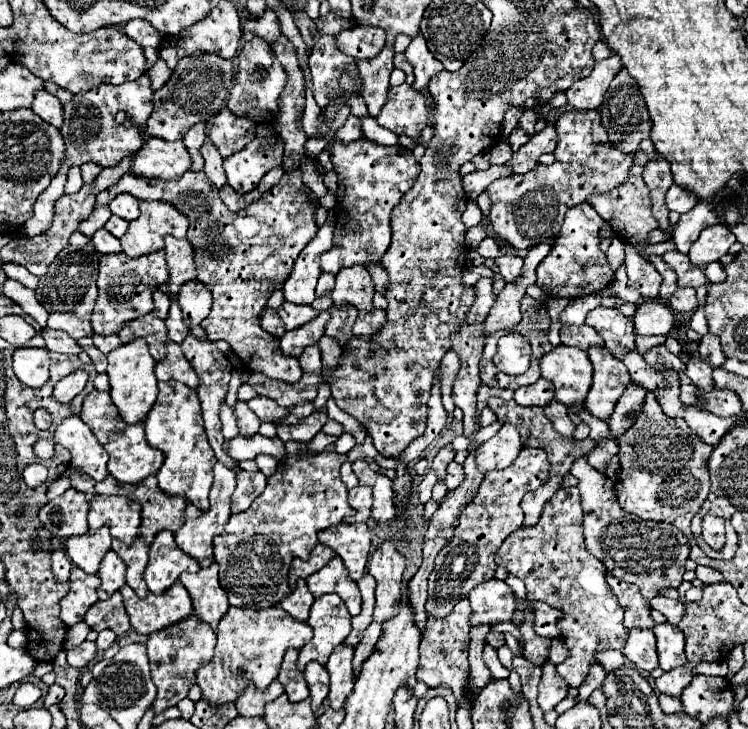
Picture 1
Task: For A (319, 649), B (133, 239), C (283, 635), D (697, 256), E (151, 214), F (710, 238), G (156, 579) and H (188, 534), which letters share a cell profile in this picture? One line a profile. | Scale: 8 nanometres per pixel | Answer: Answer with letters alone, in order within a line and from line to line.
A
B E
C
D F
G
H

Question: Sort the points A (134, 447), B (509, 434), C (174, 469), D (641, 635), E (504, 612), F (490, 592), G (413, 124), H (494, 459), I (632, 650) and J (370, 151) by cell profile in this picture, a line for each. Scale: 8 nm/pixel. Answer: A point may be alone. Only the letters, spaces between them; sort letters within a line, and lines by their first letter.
A
B H
C
D I
E F
G
J

